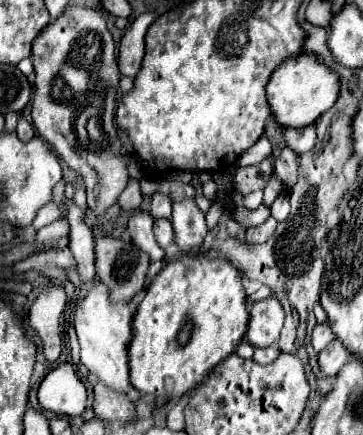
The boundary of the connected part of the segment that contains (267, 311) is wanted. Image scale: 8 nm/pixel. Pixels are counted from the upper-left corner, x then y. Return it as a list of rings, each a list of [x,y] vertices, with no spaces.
[[[274,296],[266,298],[262,302],[252,304],[246,338],[254,348],[272,346],[278,342],[282,324],[284,324],[284,310],[280,302]]]

